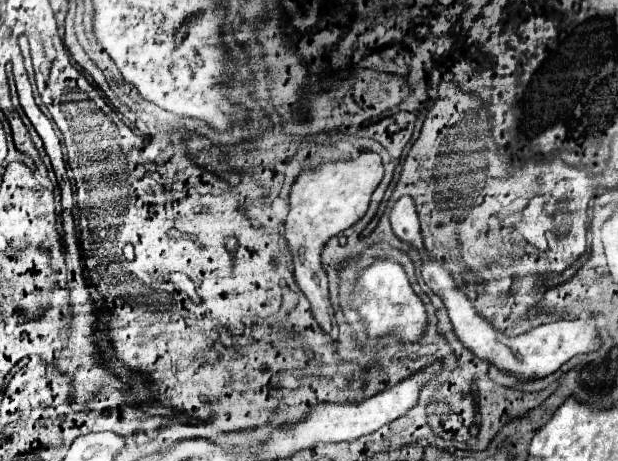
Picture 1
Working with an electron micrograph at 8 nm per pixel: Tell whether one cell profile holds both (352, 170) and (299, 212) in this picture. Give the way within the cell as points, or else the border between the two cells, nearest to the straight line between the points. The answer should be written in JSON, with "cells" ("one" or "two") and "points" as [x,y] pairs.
{"cells":"one","points":[[327,194]]}

